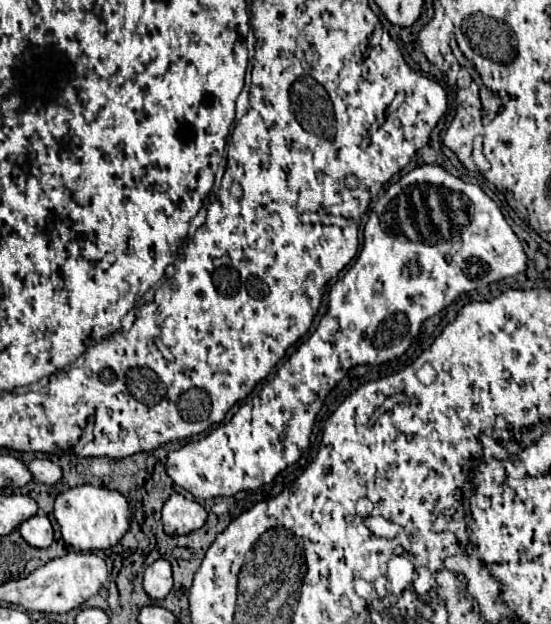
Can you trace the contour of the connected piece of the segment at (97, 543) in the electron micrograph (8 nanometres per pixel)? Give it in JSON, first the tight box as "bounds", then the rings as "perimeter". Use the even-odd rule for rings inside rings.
{"bounds":[55,486,131,552],"perimeter":[[[75,486],[55,498],[55,518],[61,526],[63,540],[79,552],[97,552],[115,546],[131,528],[131,506],[127,498],[103,486]]]}

